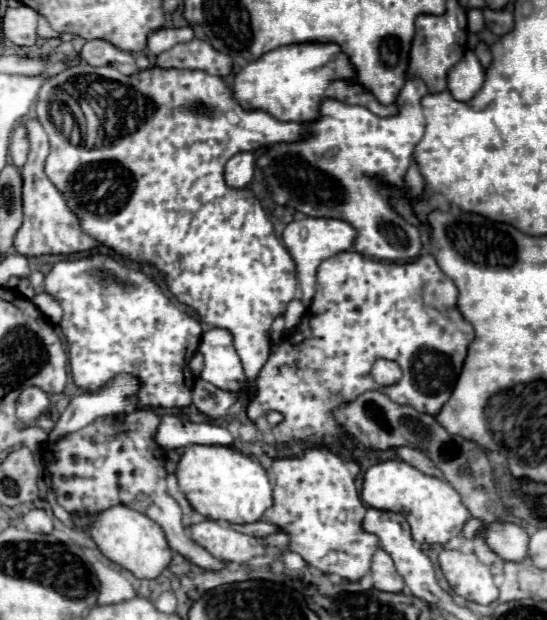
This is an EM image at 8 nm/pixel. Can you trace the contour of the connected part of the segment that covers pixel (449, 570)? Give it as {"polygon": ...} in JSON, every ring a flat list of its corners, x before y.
{"polygon":[[442,550,438,556,440,570,450,584,450,590,464,600,476,604,492,604,498,598,498,588,490,570,470,552]]}

